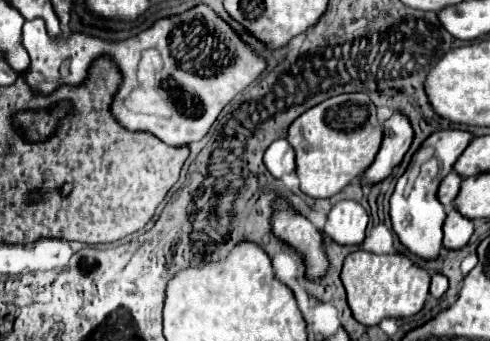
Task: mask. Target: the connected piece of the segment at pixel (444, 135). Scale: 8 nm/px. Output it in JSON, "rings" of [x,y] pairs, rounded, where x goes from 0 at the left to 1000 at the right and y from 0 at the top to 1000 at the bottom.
{"rings":[[[906,378],[882,390],[845,449],[824,513],[808,531],[808,554],[796,578],[800,672],[841,742],[865,760],[894,754],[902,724],[902,654],[910,642],[910,619],[902,595],[894,595],[894,537],[902,537],[902,525],[922,507],[922,490],[959,419],[959,402],[959,390],[935,378]]]}

